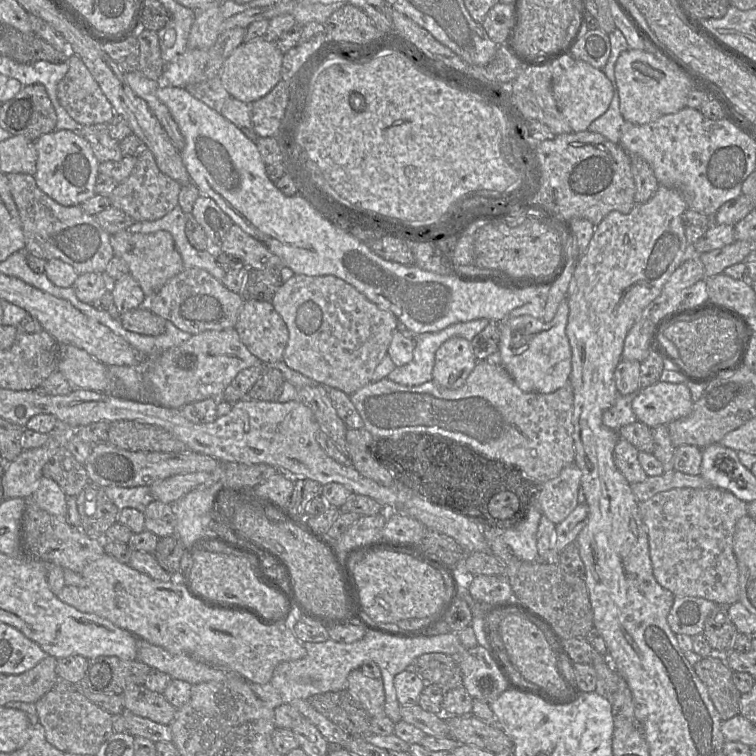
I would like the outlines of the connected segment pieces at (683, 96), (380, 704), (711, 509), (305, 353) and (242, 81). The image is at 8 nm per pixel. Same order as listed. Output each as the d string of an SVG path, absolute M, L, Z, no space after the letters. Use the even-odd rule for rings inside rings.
M644 50L623 51L615 64L615 80L620 100L620 113L625 122L644 125L686 107L692 85L672 63L657 59Z
M360 668L354 669L348 675L347 689L370 717L385 716L382 679L368 677Z
M716 487L671 489L641 502L639 510L647 528L657 582L676 597L700 597L723 606L739 601L733 539L737 521L748 514L747 505L731 492Z
M295 274L282 283L271 303L289 331L282 358L286 365L326 388L339 389L348 395L371 382L376 367L387 354L393 331L399 328L399 320L391 311L380 309L352 285L333 275Z
M255 38L242 43L229 55L219 77L231 97L252 104L267 95L281 81L283 57L284 54L277 47L276 42Z

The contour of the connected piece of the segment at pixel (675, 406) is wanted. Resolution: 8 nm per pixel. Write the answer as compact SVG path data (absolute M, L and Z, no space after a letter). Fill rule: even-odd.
M658 381L642 388L632 402L637 421L650 428L687 417L693 410L694 402L685 383Z

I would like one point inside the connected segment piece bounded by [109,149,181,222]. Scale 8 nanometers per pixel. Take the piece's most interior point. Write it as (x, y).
(147, 194)

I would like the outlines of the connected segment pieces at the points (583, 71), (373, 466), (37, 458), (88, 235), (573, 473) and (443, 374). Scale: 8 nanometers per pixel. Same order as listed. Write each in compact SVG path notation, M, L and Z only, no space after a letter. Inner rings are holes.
M564 55L551 64L552 93L560 113L569 123L572 132L588 130L590 124L603 115L613 98L613 87L602 70L596 69L586 62Z
M365 428L348 429L346 432L348 459L350 464L363 476L375 482L390 487L395 484L395 478L390 469L380 464L380 459L374 459L370 446L375 444L375 437Z
M57 421L44 445L23 450L13 461L3 462L1 470L3 497L30 499L43 476L43 466L61 447L66 447L74 431L75 429L66 423Z
M9 173L6 177L19 212L28 253L45 260L60 259L70 264L79 275L105 272L114 252L110 235L99 225L95 216L87 214L80 206L57 203L40 190L32 175Z
M572 463L557 477L541 484L538 506L555 525L566 519L577 507L581 477L581 470Z
M453 336L435 353L432 381L446 389L457 389L465 383L477 362L471 342Z

